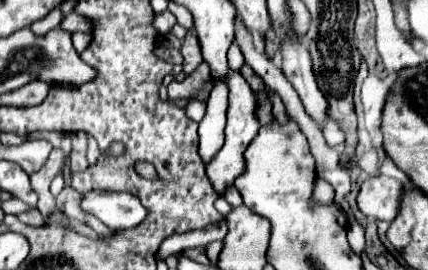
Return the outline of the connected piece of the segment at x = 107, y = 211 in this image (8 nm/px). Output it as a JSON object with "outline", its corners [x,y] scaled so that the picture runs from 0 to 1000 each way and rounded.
{"outline":[[[213,704],[194,719],[189,763],[199,785],[231,807],[259,852],[315,844],[343,800],[343,778],[325,748],[325,733],[301,711]]]}

